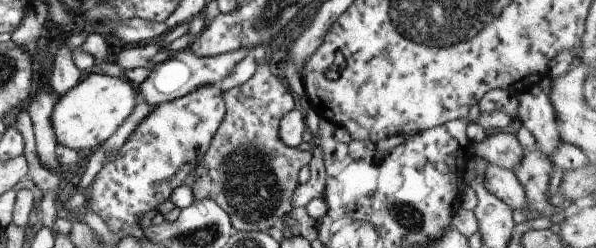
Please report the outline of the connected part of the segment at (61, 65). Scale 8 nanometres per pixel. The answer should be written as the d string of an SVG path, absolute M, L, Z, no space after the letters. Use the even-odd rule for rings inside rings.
M67 38L60 39L57 44L57 52L53 56L53 64L51 64L51 73L49 82L52 88L59 96L67 94L71 88L75 88L79 84L79 80L83 75L79 68L73 62L73 49L67 47Z

